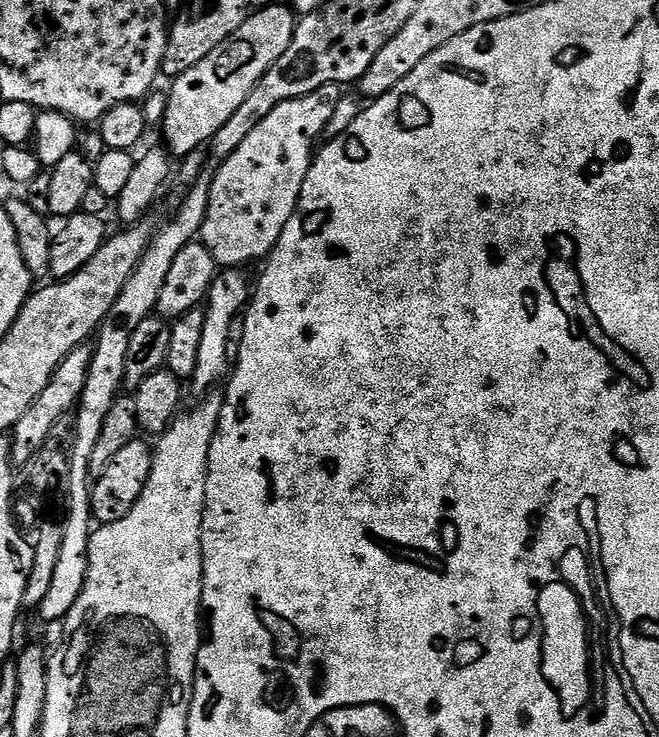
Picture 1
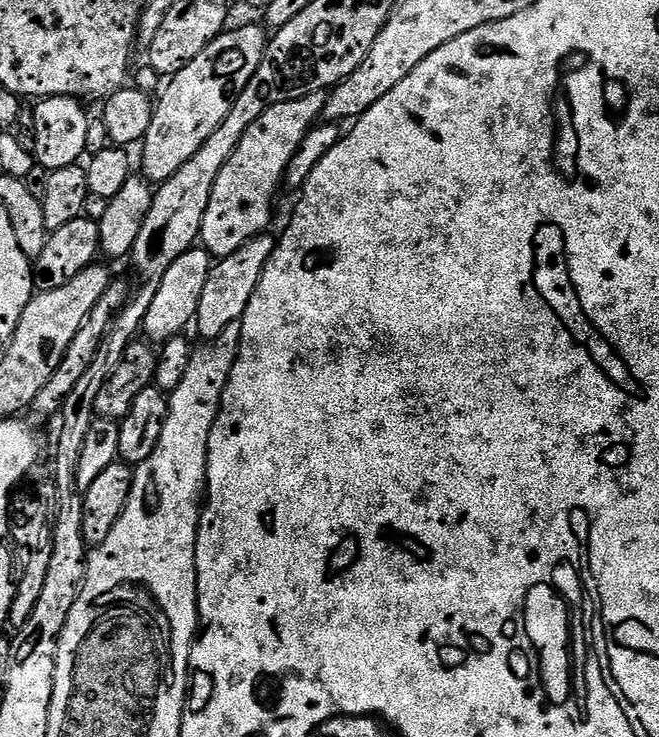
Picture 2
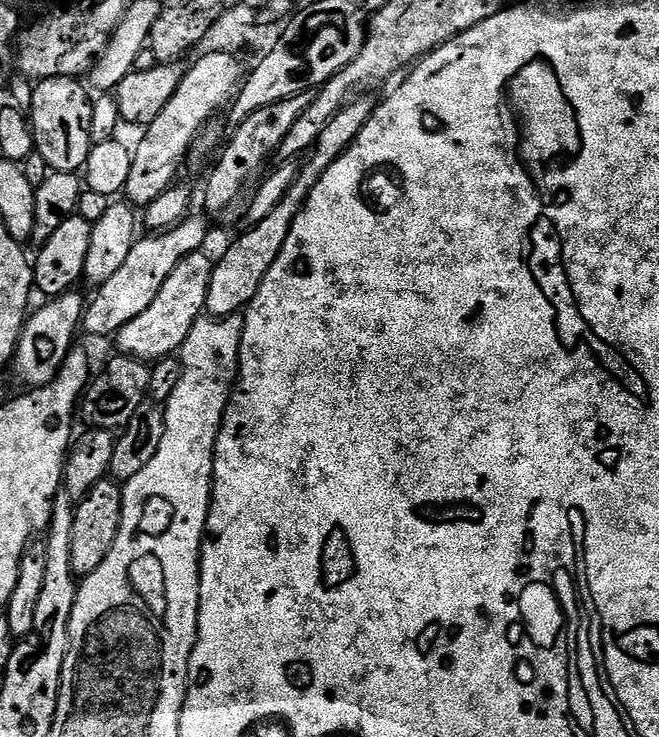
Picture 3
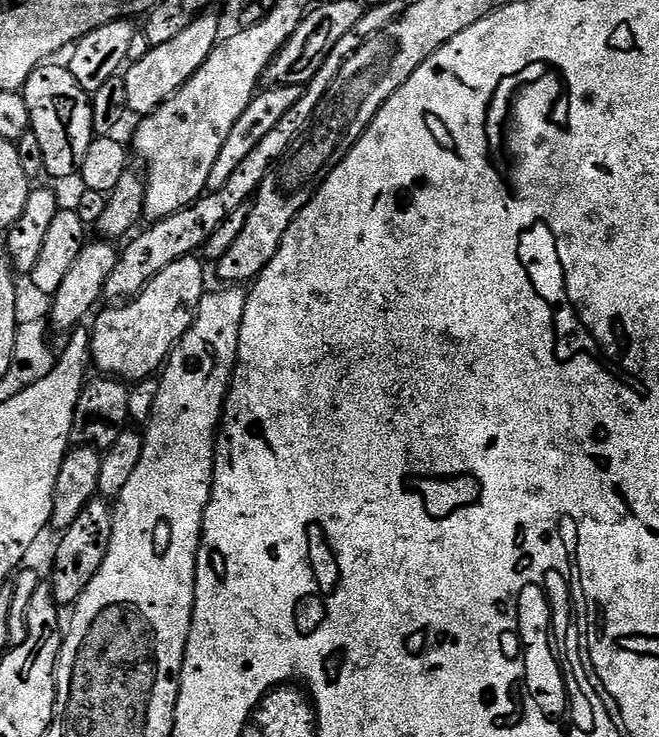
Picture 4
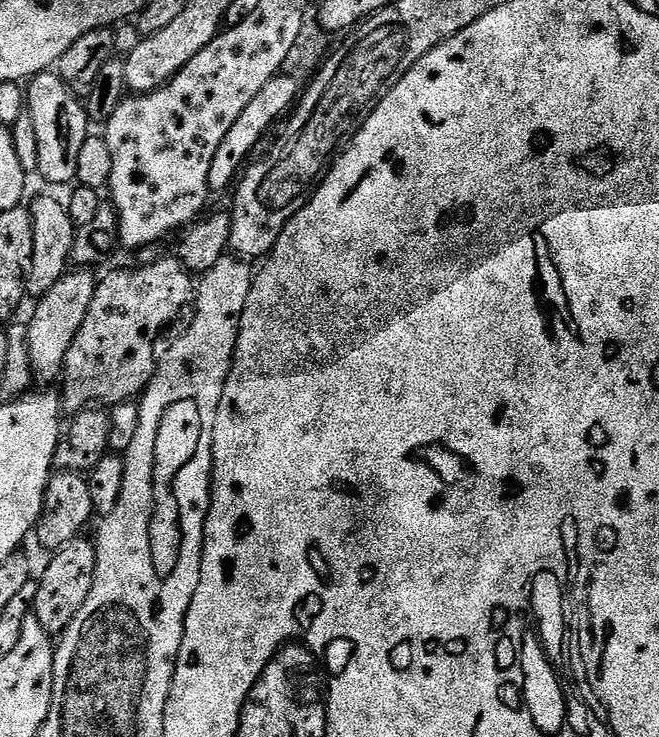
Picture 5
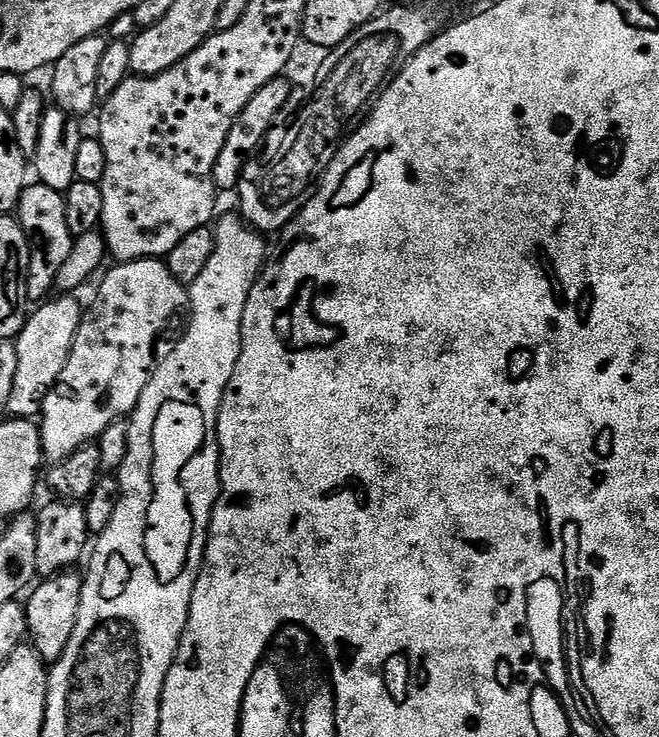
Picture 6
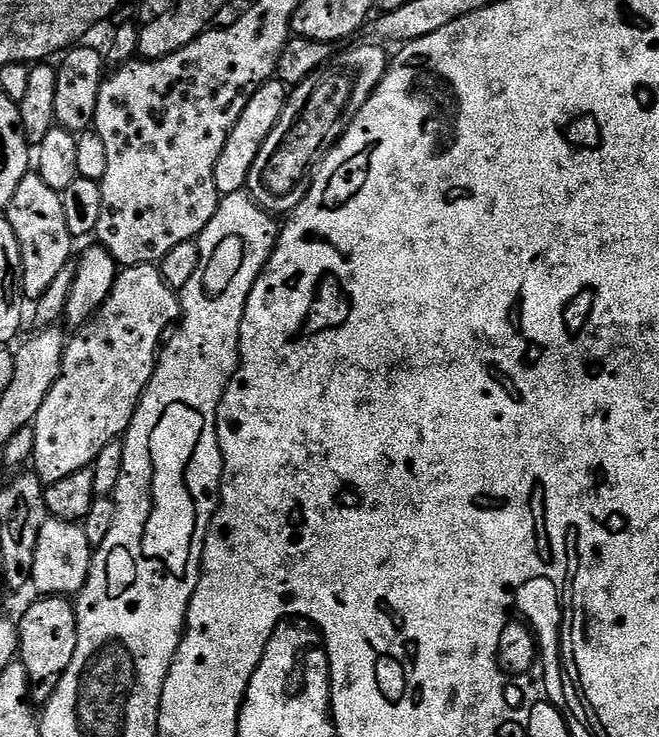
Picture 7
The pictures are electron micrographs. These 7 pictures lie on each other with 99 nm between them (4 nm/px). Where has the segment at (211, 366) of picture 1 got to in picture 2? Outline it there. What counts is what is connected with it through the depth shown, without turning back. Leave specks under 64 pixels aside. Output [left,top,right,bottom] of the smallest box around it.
[194,235,278,342]

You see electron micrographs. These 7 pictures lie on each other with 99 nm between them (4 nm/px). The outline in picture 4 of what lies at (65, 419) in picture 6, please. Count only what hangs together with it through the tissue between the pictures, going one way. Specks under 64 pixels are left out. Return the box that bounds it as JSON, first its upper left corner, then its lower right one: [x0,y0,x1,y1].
[92,255,206,382]

